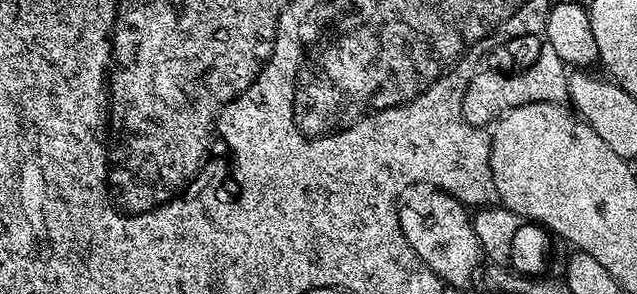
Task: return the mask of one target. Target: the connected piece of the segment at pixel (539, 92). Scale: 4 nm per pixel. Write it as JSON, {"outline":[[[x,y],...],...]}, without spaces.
{"outline":[[[546,44],[540,46],[539,55],[524,70],[519,70],[516,74],[498,74],[495,70],[480,69],[471,77],[470,84],[465,88],[465,96],[461,104],[461,112],[469,124],[487,128],[502,118],[507,111],[518,106],[533,102],[563,104],[568,101],[569,67],[567,63],[561,60],[561,56],[557,56],[557,48]]]}

